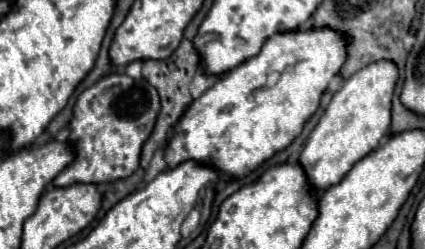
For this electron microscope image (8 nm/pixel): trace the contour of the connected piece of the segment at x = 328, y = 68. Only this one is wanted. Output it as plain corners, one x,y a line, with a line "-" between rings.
328,26
278,32
262,50
218,78
176,124
164,160
168,168
184,160
212,164
222,174
242,178
284,150
320,108
320,96
346,62
346,34

